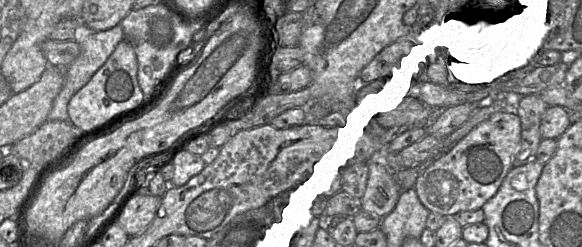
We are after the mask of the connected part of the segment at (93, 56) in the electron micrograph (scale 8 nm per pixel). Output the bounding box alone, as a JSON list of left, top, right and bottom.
[47,24,124,121]

